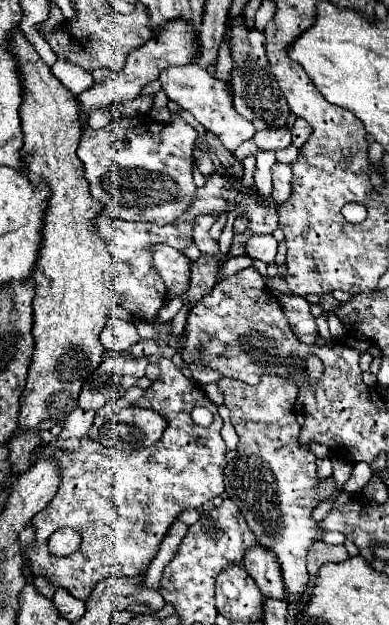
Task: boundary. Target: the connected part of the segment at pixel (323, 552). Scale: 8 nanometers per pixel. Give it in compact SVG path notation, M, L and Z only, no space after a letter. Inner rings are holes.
M316 541L308 549L308 573L310 577L316 577L318 569L324 563L342 563L346 559L348 559L348 551L344 549L344 545L328 545L324 541Z

